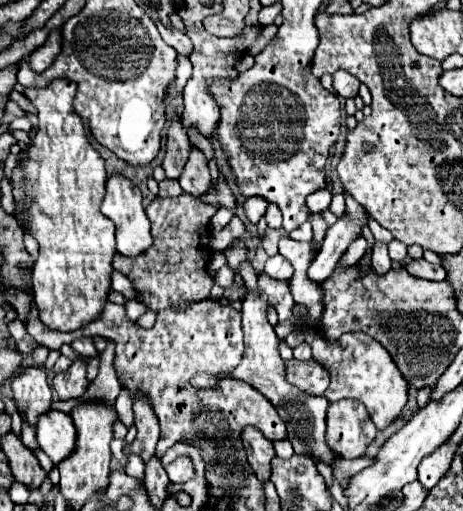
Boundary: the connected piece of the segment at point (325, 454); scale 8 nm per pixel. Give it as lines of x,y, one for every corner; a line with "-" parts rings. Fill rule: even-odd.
265,272
257,274
257,290
247,290
247,294
241,298
241,312
243,312
243,334
245,334
245,354
237,368
229,372
229,376
235,380
243,380
251,384
255,390
259,390
279,412
283,422
287,424
289,440
293,444
295,454
309,454
313,458
321,458
325,464
331,464
335,458
335,452
329,450
325,444
325,414
327,414
327,398
325,396
307,396
301,394
297,388
293,388
285,380
285,368
283,360
277,352
277,334
273,326
267,320
267,308
273,306
279,316
293,316
293,296
289,292
287,282
277,282
269,278

